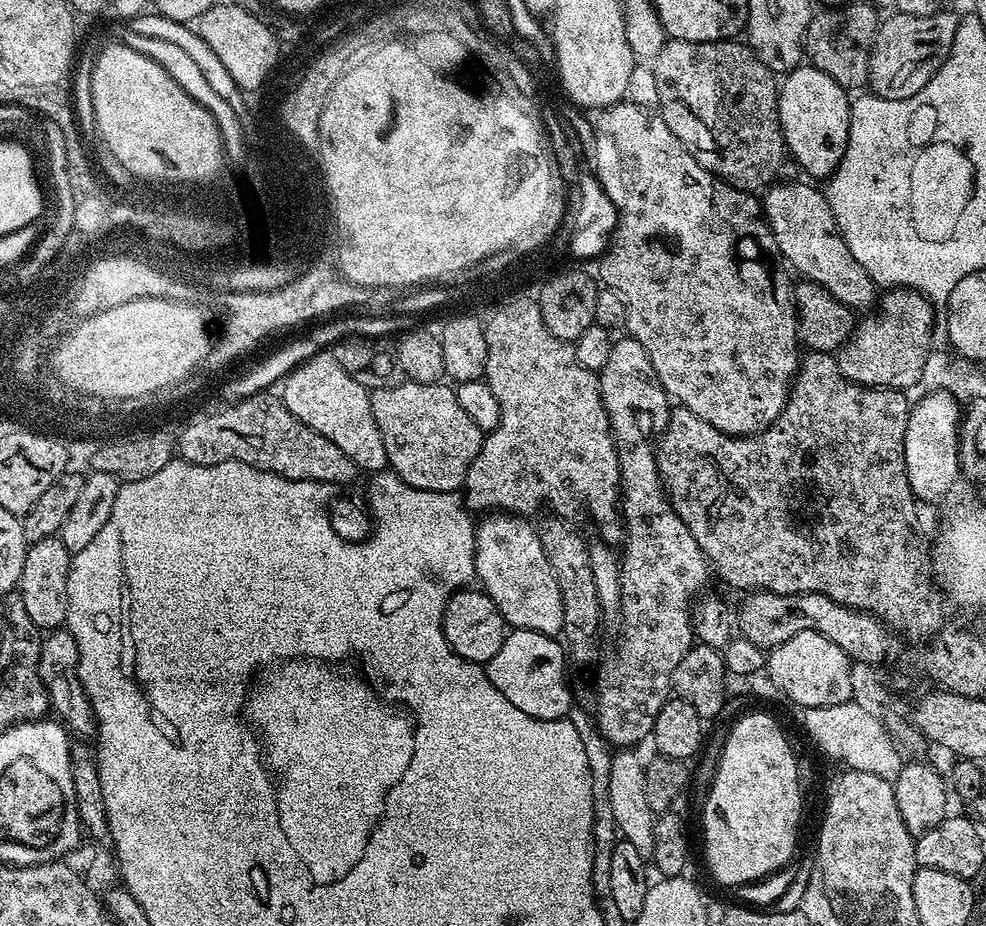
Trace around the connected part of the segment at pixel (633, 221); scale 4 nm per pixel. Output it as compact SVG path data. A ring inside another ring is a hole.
M629 102L612 104L603 109L596 120L596 133L592 136L591 163L596 163L594 175L599 180L602 190L609 196L617 212L616 228L610 235L607 251L599 257L601 285L614 290L622 298L626 306L624 324L628 328L627 335L646 350L646 358L650 358L650 366L654 366L654 374L668 391L669 397L679 407L690 410L702 418L702 422L710 422L714 430L724 432L728 436L757 436L765 432L771 424L782 414L785 402L788 401L788 389L796 379L797 371L802 363L802 348L798 343L798 325L796 323L796 302L794 288L780 272L775 272L763 260L764 251L772 244L772 232L768 228L768 221L764 219L764 209L761 201L755 195L749 194L743 188L735 188L727 184L720 177L708 172L678 142L674 130L666 126L666 122L655 111L634 105Z

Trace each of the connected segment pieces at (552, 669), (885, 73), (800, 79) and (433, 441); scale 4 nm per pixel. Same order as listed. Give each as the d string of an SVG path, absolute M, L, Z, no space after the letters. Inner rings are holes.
M525 628L511 629L504 637L501 649L484 666L494 688L518 710L539 721L562 720L571 713L572 696L566 668L565 647L557 637Z
M897 11L876 29L876 41L868 54L868 84L875 95L887 100L910 98L930 82L950 54L954 34L960 21L957 13L936 11L926 17L915 17Z
M797 66L783 77L778 88L780 102L780 128L784 131L784 146L789 157L792 156L812 176L827 178L836 171L838 162L842 162L842 154L848 141L848 113L850 96L846 89L830 74L811 66Z
M397 382L390 388L373 388L370 395L374 422L378 422L378 430L386 446L388 468L395 472L402 482L418 490L455 492L463 489L466 474L478 450L484 445L486 434L478 430L478 425L466 415L466 410L458 406L455 387L444 382L438 384Z

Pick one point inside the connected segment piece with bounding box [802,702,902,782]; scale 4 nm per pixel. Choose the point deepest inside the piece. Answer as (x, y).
(852, 737)

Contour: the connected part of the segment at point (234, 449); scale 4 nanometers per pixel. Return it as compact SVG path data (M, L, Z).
M272 394L246 397L220 411L213 410L206 421L184 426L183 450L188 463L217 464L233 460L249 464L263 472L273 472L287 480L313 480L329 486L350 483L358 475L356 463L346 458L346 454L342 454L342 450L338 450L338 446L334 446L330 438L322 438L322 434L310 430L310 426L298 422L298 418L294 418L294 414L286 410L283 399L279 395L270 395Z

